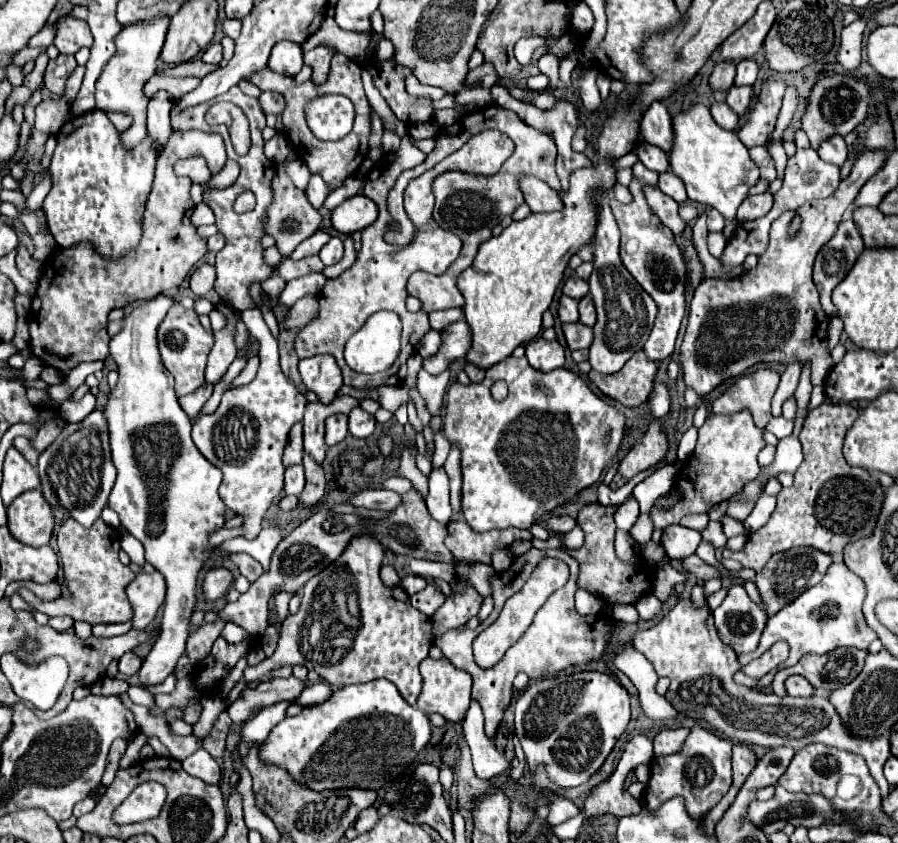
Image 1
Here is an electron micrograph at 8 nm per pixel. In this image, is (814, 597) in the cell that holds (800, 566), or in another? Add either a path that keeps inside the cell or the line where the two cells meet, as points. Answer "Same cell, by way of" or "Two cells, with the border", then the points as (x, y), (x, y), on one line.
Two cells, with the border (768, 617), (776, 616), (777, 612), (780, 612), (787, 604), (791, 604), (806, 589), (817, 585), (827, 573), (829, 566), (834, 562), (834, 558)

